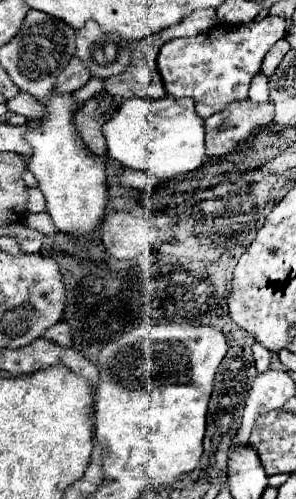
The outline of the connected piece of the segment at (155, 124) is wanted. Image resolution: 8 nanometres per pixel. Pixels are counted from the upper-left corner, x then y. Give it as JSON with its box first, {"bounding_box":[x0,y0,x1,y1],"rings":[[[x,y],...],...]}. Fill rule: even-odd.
{"bounding_box":[103,98,207,180],"rings":[[[129,98],[121,104],[119,112],[105,122],[103,134],[107,138],[107,156],[125,168],[145,170],[159,180],[191,172],[207,160],[205,118],[197,114],[195,100],[191,98]]]}

